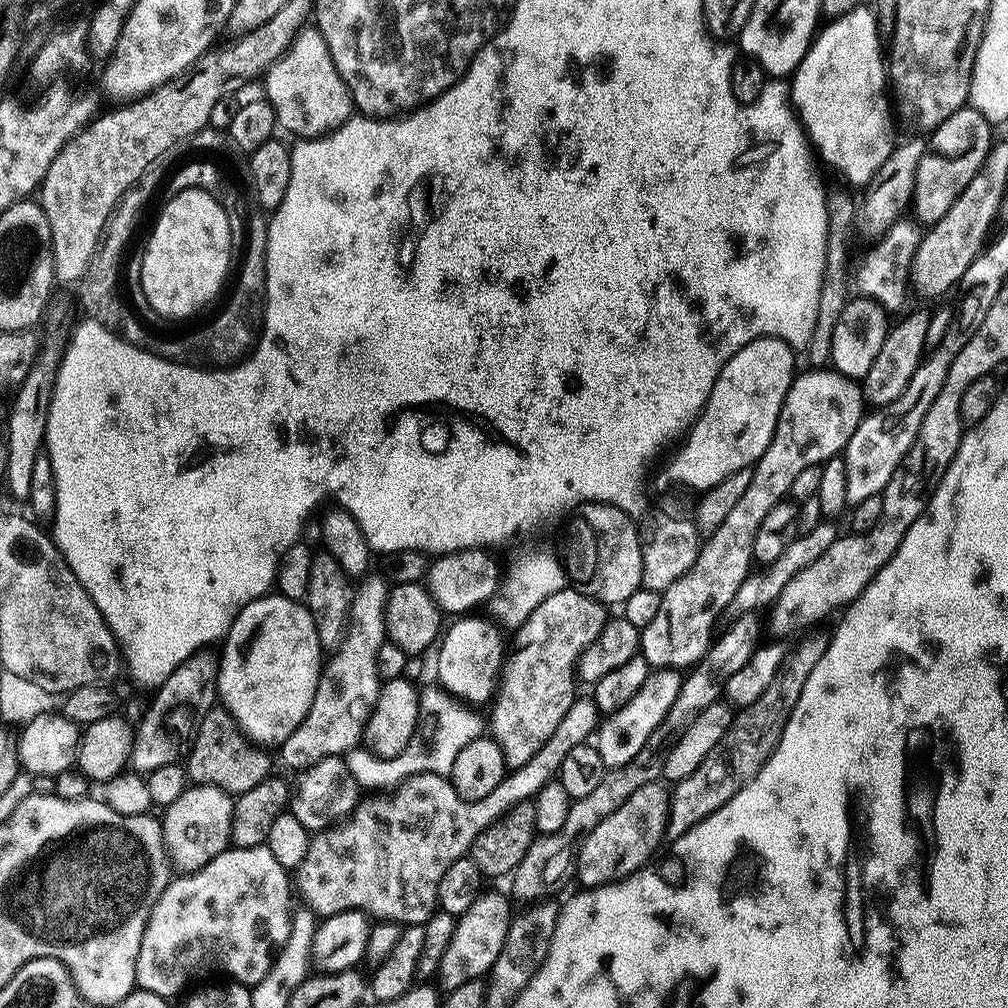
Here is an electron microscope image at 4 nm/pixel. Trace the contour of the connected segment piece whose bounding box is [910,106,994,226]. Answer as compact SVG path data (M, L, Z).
M965 106L950 114L946 122L942 122L931 132L930 151L920 160L910 201L913 214L924 226L931 226L942 219L946 210L954 206L958 194L966 190L968 183L976 177L978 170L984 165L984 159L992 150L992 128L993 125L980 112L971 106Z

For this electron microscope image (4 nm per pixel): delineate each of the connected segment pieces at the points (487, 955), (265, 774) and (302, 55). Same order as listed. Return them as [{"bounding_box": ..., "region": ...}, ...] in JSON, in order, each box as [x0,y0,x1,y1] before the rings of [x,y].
[{"bounding_box":[438,900,514,990],"region":[[[474,900],[456,922],[456,929],[450,938],[441,958],[438,961],[440,967],[439,987],[451,990],[462,986],[471,980],[480,980],[487,977],[488,972],[494,966],[503,943],[506,942],[509,921],[514,915],[511,903],[502,906],[500,900],[494,902],[478,902]]]},{"bounding_box":[186,706,270,794],"region":[[[214,706],[205,712],[196,733],[192,735],[186,752],[186,771],[192,784],[218,786],[223,792],[239,794],[250,790],[250,786],[267,781],[270,775],[268,756],[263,747],[257,746],[237,727],[228,709]]]},{"bounding_box":[263,26,354,138],"region":[[[314,26],[300,29],[283,56],[279,56],[268,67],[263,80],[263,91],[276,112],[277,125],[293,132],[296,138],[326,136],[336,128],[341,128],[354,114],[352,95],[342,82],[328,47]]]}]

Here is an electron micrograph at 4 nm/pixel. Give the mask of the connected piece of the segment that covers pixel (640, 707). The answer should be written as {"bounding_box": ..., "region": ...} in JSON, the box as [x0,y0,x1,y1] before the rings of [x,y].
{"bounding_box":[594,668,681,769],"region":[[[675,668],[649,671],[637,693],[616,712],[609,712],[601,719],[594,733],[594,743],[605,769],[617,768],[630,762],[630,758],[634,758],[634,754],[642,750],[646,738],[650,738],[650,734],[663,722],[670,706],[674,706],[674,698],[678,698],[681,679],[681,673]]]}

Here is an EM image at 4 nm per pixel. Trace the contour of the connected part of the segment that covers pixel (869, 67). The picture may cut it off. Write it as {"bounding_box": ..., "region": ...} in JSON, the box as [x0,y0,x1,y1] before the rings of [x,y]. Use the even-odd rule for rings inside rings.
{"bounding_box":[790,7,896,188],"region":[[[854,7],[846,15],[829,19],[827,23],[809,44],[807,54],[791,77],[790,99],[819,159],[836,168],[850,183],[860,188],[867,185],[896,145],[892,126],[894,116],[886,93],[886,66],[882,56],[880,60],[882,40],[877,32],[875,11],[871,7]]]}

